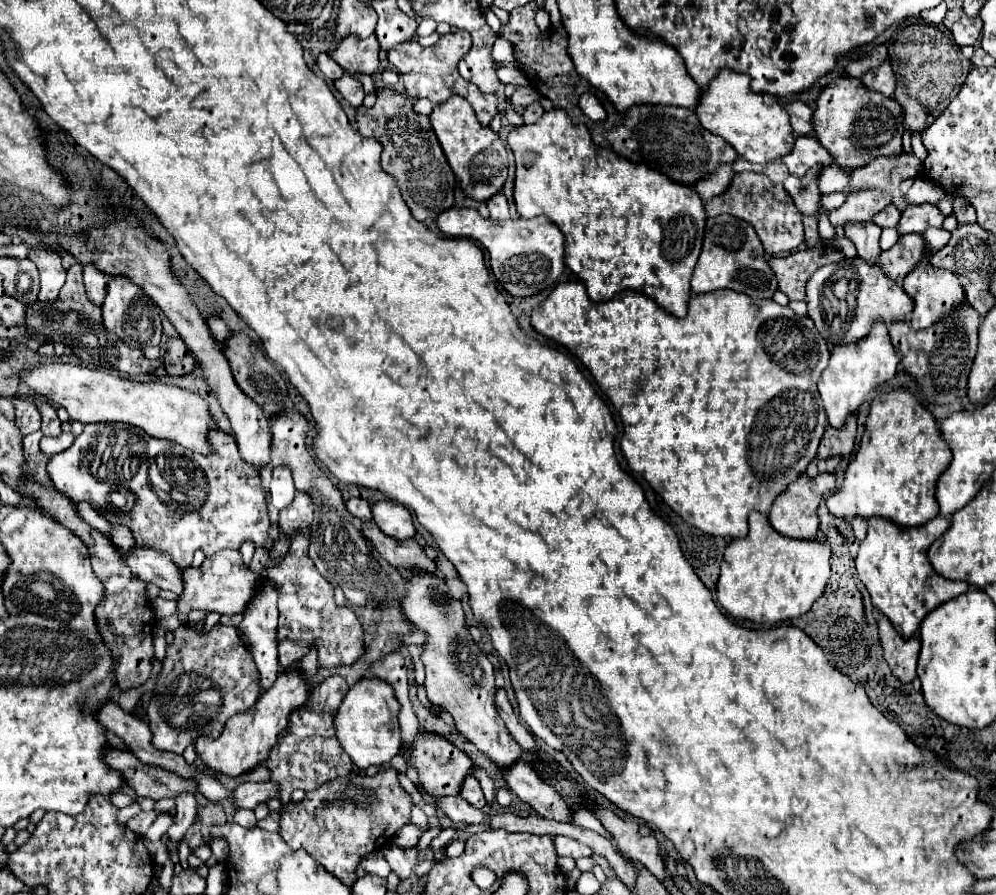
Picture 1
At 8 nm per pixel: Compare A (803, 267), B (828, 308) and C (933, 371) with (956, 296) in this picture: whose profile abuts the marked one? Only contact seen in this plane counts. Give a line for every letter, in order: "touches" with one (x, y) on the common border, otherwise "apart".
A: apart
B: touches (908, 296)
C: touches (933, 322)

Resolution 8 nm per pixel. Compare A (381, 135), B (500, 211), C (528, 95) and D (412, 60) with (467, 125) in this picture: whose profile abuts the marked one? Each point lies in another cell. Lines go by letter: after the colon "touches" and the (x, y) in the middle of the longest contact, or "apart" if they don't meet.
A: touches (442, 148)
B: touches (492, 195)
C: apart
D: touches (470, 106)

